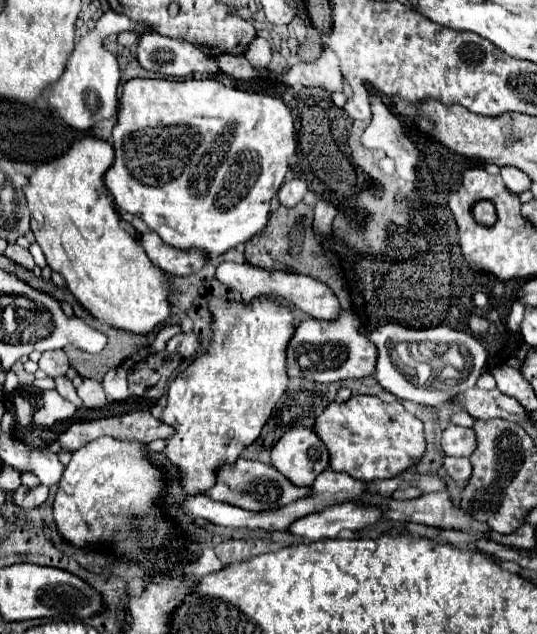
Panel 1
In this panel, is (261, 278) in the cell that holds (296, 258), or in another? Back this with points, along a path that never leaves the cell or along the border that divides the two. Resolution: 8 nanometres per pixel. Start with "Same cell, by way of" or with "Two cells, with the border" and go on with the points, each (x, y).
Two cells, with the border (247, 262), (251, 266), (262, 269), (304, 274), (318, 279), (318, 281), (330, 286), (334, 295), (338, 298), (342, 310)

